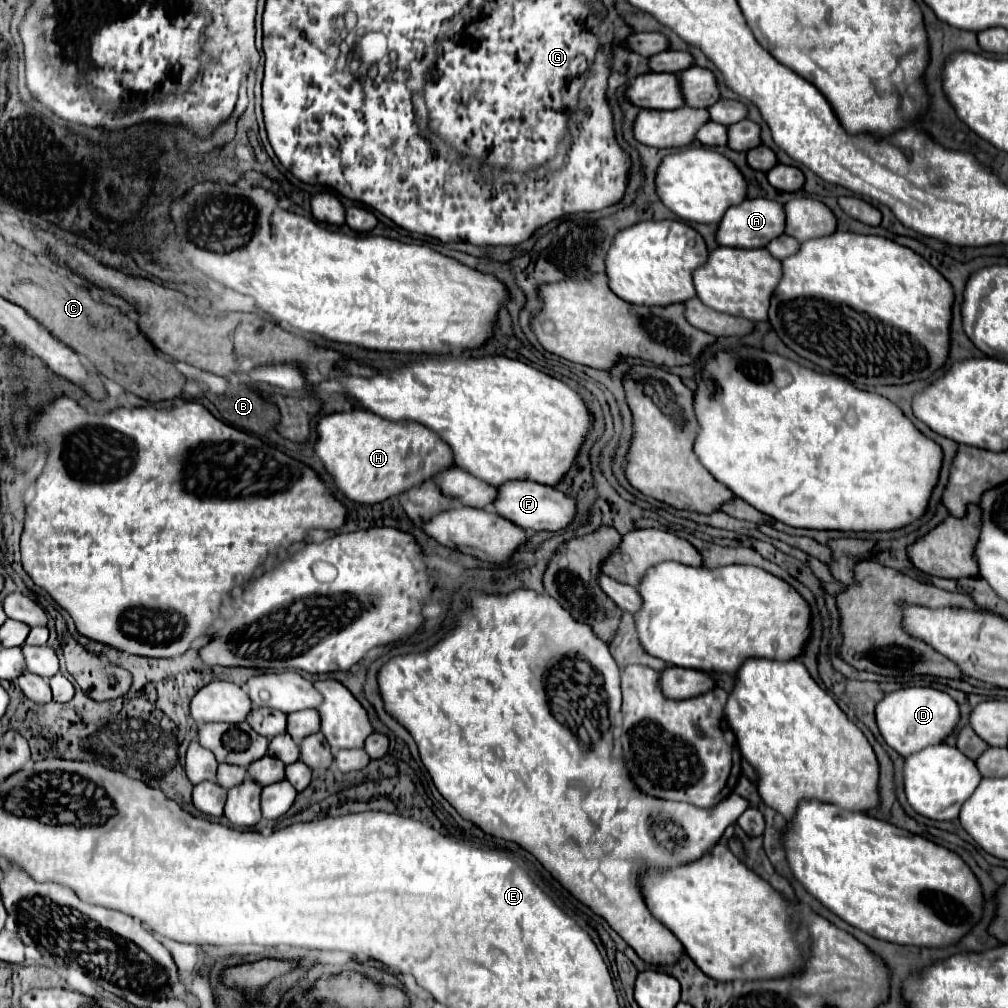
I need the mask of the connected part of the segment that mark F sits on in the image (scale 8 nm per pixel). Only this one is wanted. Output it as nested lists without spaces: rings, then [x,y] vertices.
[[[506,481],[496,487],[496,499],[492,501],[492,507],[500,517],[510,519],[522,529],[558,531],[558,529],[564,529],[572,521],[576,501],[548,485],[540,485],[534,481]]]

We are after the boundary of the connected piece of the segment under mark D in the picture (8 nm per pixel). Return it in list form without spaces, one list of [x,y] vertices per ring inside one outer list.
[[[904,687],[896,689],[876,705],[876,725],[884,741],[902,757],[916,753],[928,745],[938,745],[958,723],[960,711],[956,701],[932,687]]]

